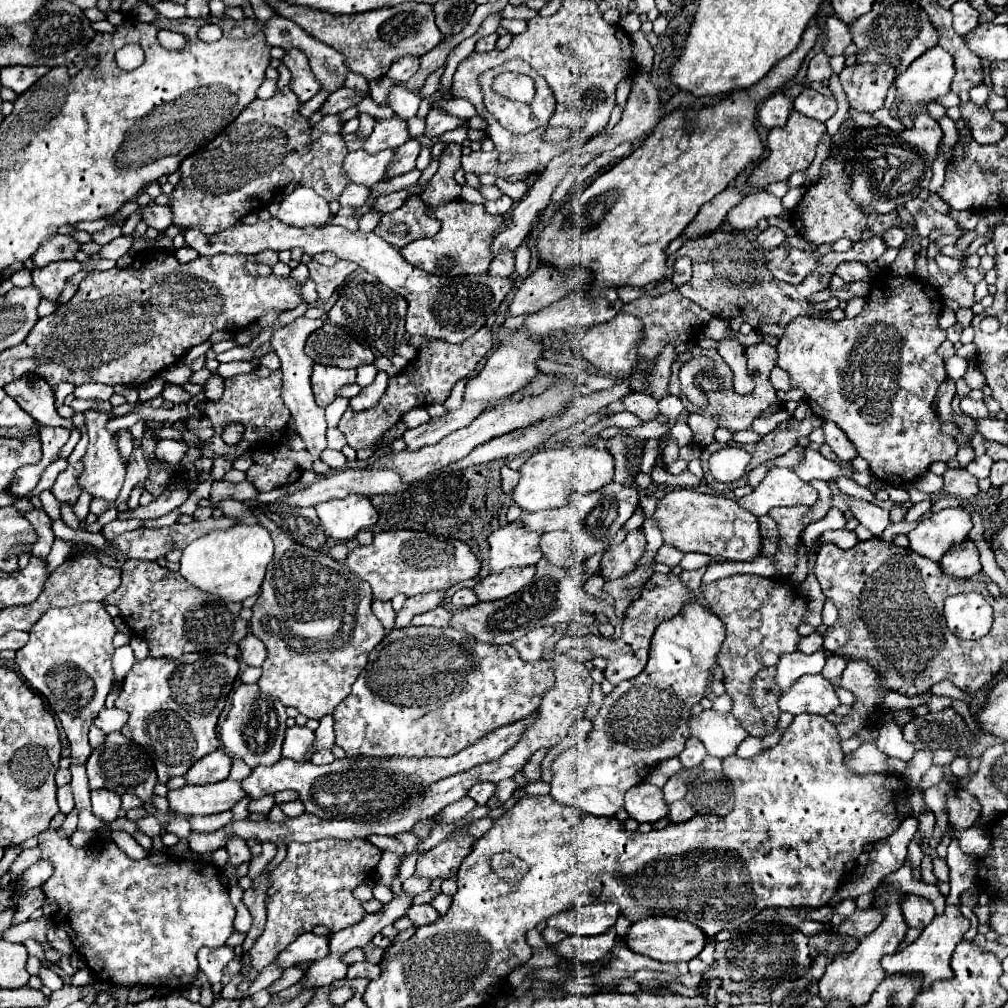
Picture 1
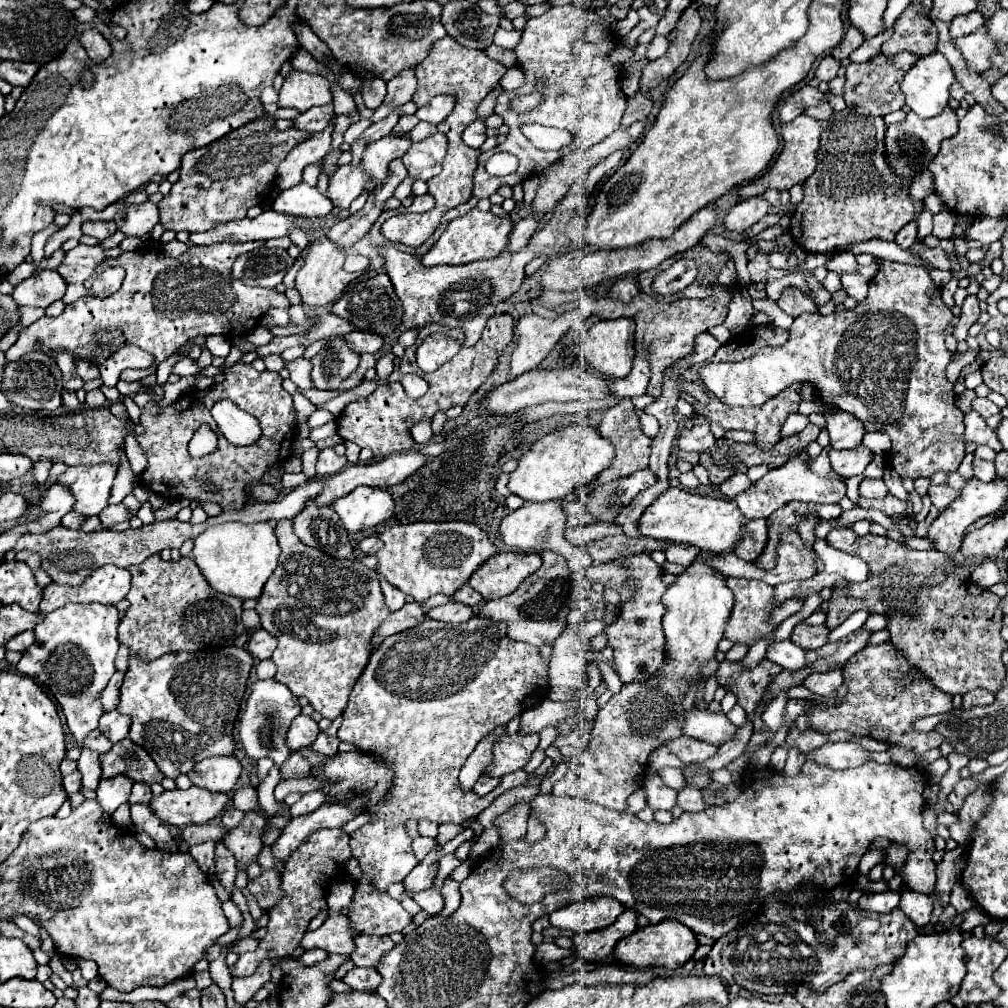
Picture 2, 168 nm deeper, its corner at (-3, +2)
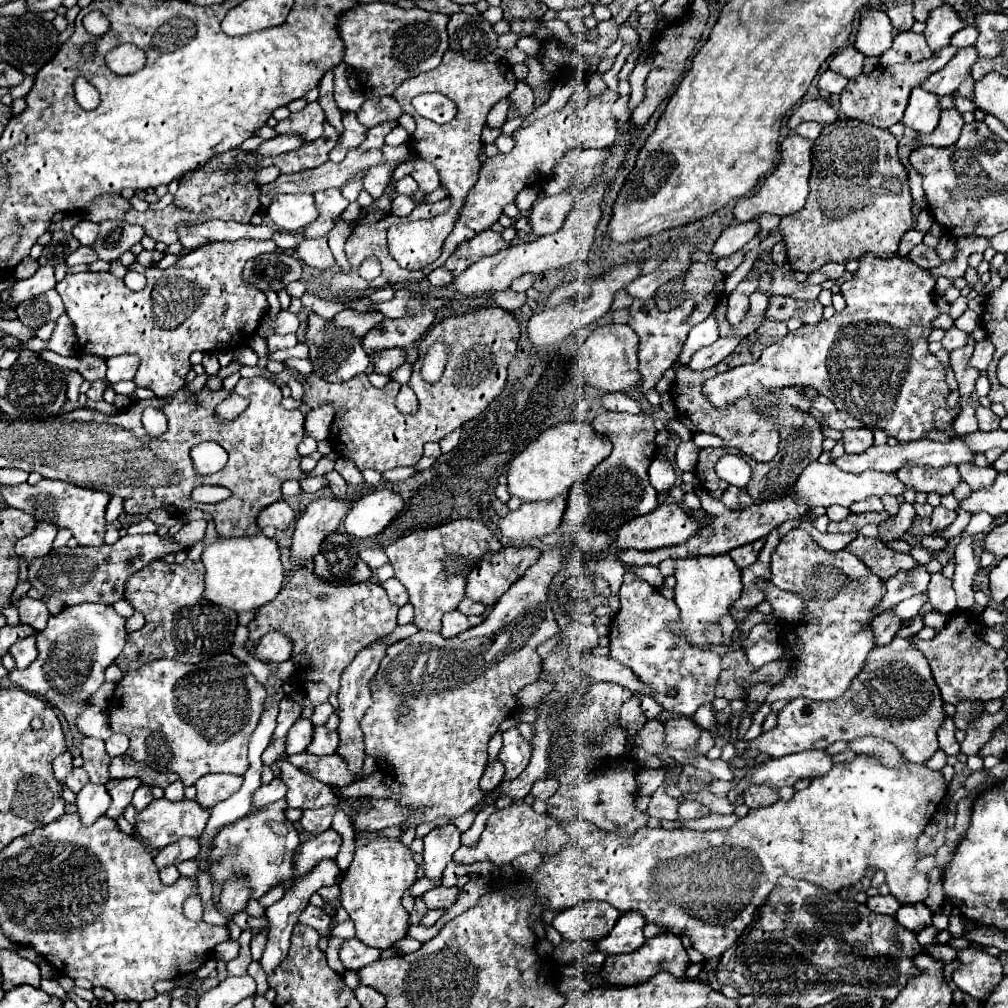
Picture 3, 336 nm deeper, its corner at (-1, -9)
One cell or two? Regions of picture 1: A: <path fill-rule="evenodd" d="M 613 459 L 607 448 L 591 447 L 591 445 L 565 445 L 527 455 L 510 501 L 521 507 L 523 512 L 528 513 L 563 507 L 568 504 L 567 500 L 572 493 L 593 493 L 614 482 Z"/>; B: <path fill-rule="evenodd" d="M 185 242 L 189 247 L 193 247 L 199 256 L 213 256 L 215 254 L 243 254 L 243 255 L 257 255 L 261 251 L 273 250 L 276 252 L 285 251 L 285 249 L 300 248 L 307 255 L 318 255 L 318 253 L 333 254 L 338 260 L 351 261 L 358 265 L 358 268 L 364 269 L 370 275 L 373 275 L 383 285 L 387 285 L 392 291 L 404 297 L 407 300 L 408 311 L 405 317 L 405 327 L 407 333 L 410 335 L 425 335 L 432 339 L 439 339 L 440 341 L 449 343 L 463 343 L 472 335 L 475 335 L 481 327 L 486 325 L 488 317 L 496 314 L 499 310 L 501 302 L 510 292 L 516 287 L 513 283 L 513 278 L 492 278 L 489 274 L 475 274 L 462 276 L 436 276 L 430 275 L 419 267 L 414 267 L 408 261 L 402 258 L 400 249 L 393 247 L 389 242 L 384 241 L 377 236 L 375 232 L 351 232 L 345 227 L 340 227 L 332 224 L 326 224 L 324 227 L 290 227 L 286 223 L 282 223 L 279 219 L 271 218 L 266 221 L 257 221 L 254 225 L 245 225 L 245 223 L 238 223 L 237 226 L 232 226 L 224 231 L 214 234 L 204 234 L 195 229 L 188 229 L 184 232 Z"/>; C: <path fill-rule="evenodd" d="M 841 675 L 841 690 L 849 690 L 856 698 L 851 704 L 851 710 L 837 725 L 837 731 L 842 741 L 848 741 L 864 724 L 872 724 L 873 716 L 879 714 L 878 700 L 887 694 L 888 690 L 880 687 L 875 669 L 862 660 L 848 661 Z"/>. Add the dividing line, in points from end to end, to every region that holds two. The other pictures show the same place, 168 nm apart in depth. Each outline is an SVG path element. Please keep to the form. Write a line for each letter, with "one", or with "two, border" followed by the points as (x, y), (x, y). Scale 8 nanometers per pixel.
A: one
B: one
C: one

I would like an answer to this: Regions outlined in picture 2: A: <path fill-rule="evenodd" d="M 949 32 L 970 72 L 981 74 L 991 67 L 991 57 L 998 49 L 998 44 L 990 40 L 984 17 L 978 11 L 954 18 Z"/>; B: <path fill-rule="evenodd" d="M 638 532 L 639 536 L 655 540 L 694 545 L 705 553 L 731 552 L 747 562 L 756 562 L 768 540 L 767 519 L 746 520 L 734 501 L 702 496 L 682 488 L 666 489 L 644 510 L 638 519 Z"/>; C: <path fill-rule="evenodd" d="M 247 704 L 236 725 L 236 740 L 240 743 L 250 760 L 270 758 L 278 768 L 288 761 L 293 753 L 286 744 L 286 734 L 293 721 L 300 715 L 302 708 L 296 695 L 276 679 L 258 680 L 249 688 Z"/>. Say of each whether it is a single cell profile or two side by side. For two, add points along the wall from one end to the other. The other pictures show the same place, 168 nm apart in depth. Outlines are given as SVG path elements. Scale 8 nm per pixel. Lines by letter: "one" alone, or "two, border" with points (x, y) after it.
A: two, border (984, 26), (982, 25), (972, 33), (959, 36), (954, 40)
B: two, border (747, 520), (739, 536), (731, 551)
C: one

